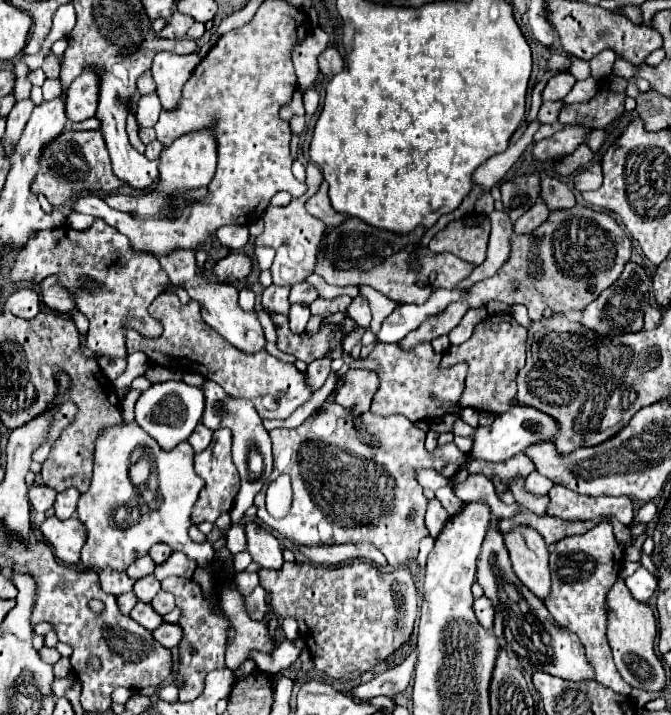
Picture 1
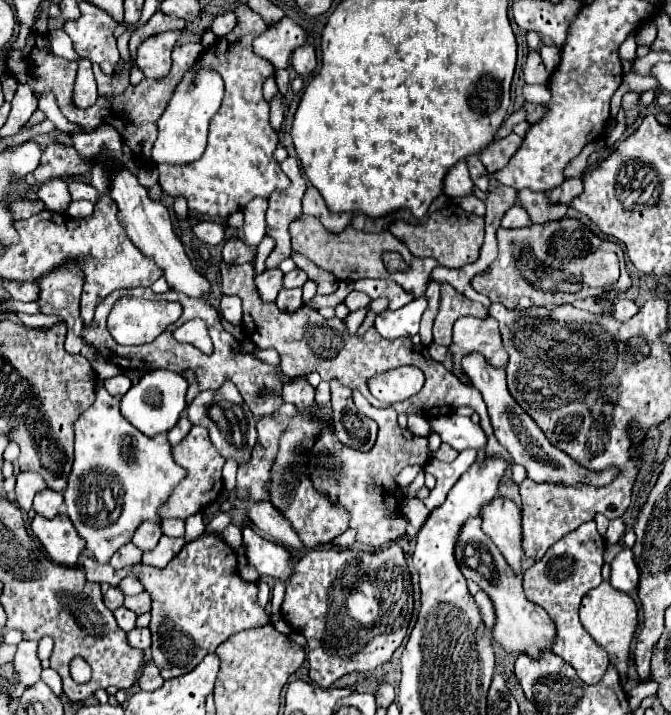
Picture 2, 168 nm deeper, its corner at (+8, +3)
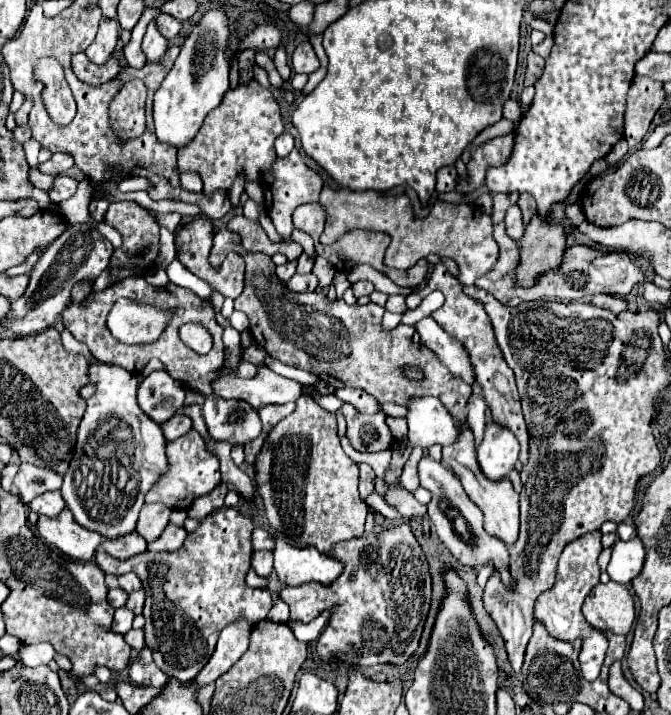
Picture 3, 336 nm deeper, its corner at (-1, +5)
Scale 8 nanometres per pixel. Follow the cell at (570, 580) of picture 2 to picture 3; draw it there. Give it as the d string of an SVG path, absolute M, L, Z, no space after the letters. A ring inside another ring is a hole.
M591 532L585 534L577 540L573 540L561 554L559 558L559 570L557 570L557 582L551 590L541 594L535 602L535 620L543 622L547 632L559 640L583 640L583 648L579 652L579 664L585 680L595 680L601 672L603 658L607 652L607 638L595 630L591 624L587 624L581 604L585 596L591 592L595 584L599 584L599 566L597 566L597 556L601 554L601 532Z

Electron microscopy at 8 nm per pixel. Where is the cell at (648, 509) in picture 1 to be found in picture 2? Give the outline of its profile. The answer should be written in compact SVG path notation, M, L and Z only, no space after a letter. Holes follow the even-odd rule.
M616 518L616 520L610 520L610 526L608 526L608 532L606 532L606 542L608 544L616 544L622 540L626 532L626 524L622 518Z

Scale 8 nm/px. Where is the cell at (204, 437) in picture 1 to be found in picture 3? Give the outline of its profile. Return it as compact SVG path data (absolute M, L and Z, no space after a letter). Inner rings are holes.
M175 414L175 418L169 418L167 422L161 424L161 430L163 430L165 440L171 442L191 430L191 420L185 414Z

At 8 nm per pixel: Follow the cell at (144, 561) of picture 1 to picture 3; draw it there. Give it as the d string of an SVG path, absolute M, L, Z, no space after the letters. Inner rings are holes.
M131 532L123 538L115 538L115 540L105 540L101 544L105 548L107 554L119 558L119 560L125 560L125 558L131 558L135 554L141 554L147 550L147 542L137 534L137 532Z

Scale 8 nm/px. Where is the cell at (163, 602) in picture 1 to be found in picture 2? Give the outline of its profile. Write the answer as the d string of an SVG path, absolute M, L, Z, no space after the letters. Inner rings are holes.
M142 592L142 594L136 594L136 596L126 596L126 602L124 606L126 608L132 608L136 614L144 614L144 612L150 612L150 594L148 592Z

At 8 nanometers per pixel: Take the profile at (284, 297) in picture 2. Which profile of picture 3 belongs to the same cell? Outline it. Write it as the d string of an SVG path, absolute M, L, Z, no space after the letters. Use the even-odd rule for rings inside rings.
M293 274L287 282L287 288L293 292L309 292L317 288L315 274Z

